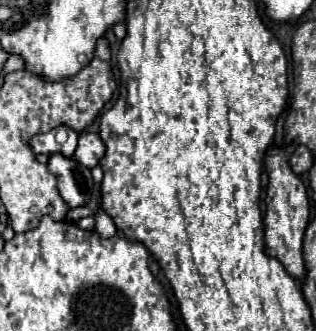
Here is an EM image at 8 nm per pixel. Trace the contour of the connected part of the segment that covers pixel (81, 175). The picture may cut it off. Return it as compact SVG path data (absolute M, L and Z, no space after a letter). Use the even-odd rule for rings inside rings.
M56 152L48 156L48 170L56 176L60 196L68 202L70 208L88 204L96 184L86 166L80 166L74 158L66 158L64 154Z

